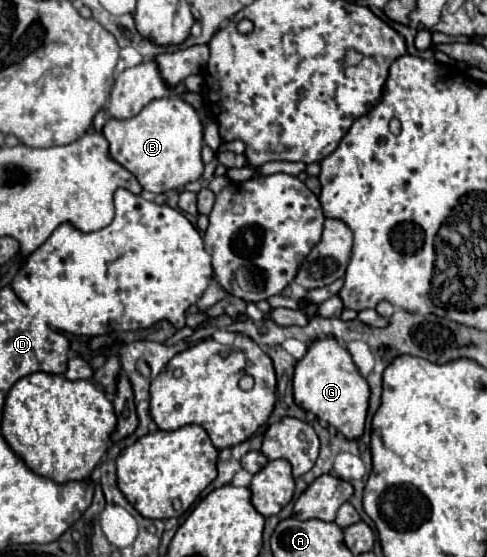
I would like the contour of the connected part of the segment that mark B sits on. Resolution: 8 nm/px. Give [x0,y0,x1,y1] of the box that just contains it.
[104,97,204,195]

